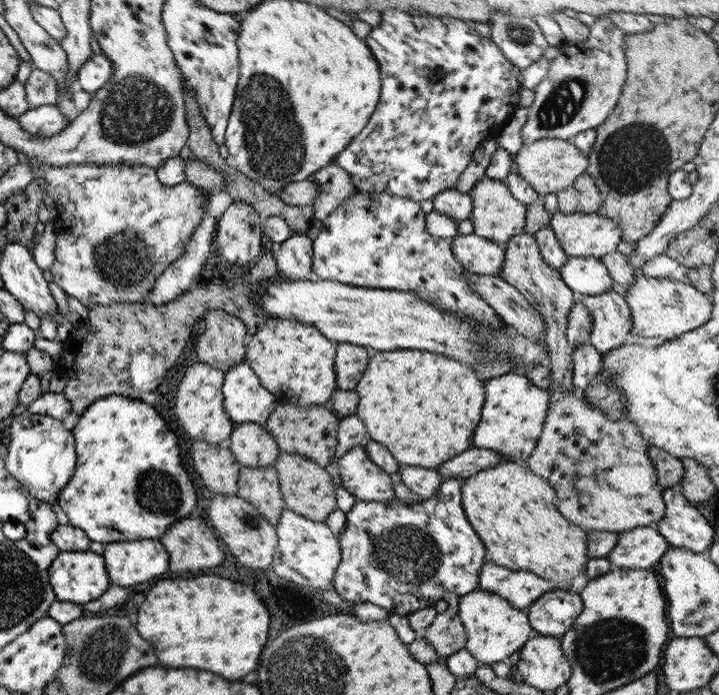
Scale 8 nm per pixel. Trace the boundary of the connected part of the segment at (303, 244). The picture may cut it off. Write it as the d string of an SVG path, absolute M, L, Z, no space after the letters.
M295 233L280 242L275 254L275 263L281 279L289 281L309 280L313 276L311 268L311 247L313 241L303 233Z

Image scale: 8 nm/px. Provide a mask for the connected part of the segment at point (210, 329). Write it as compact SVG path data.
M219 309L205 311L205 331L195 342L195 356L202 363L224 373L230 366L244 360L249 340L245 322Z

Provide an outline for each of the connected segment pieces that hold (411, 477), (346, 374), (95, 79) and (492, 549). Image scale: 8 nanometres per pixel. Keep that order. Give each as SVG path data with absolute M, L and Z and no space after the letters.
M400 465L397 480L400 480L409 490L412 490L420 499L434 497L443 478L431 469L420 466Z
M336 344L334 373L336 388L349 390L355 388L365 370L370 350L366 347Z
M102 54L93 55L76 70L75 85L85 92L100 89L112 73L112 64Z
M503 461L498 465L493 465L492 467L486 468L485 470L480 470L473 476L469 476L463 486L460 488L462 509L467 519L467 522L471 525L471 528L475 531L475 534L481 540L484 550L487 550L487 556L491 563L495 563L497 566L504 566L509 570L524 570L536 574L539 578L549 581L553 588L555 589L565 589L569 590L571 588L571 582L575 576L584 575L585 563L589 560L586 555L586 534L587 530L579 528L575 524L571 524L566 518L563 518L557 509L558 498L556 497L556 492L553 487L547 483L543 478L536 476L536 474L524 464L518 464L511 461Z

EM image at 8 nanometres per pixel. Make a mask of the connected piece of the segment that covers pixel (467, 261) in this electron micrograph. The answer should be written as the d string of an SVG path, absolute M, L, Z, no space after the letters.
M475 235L455 236L451 242L455 261L471 274L498 275L503 266L504 247Z

